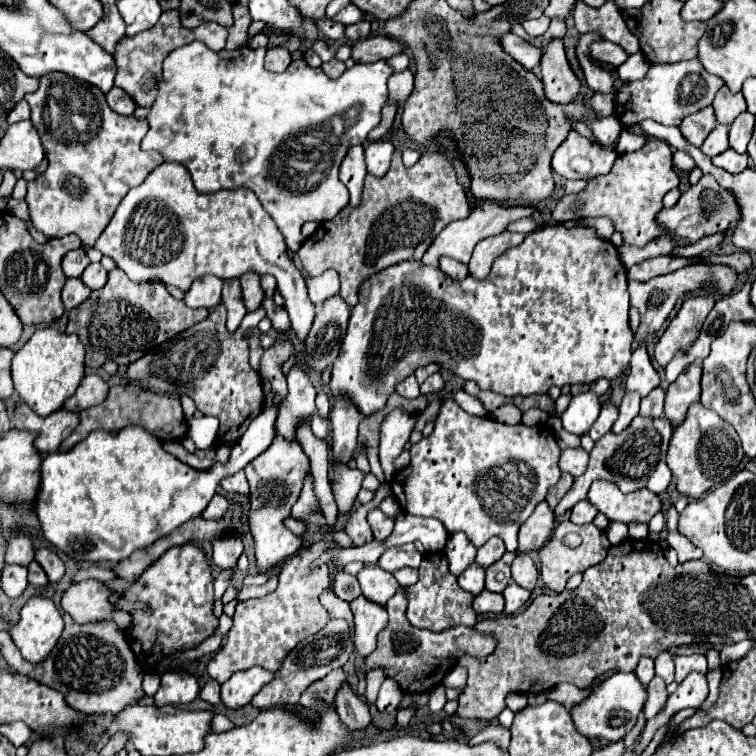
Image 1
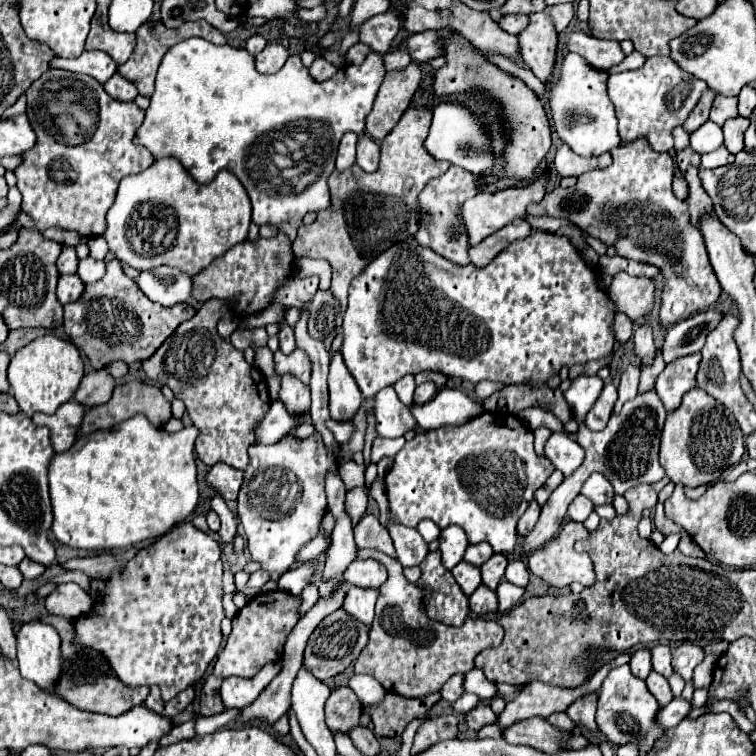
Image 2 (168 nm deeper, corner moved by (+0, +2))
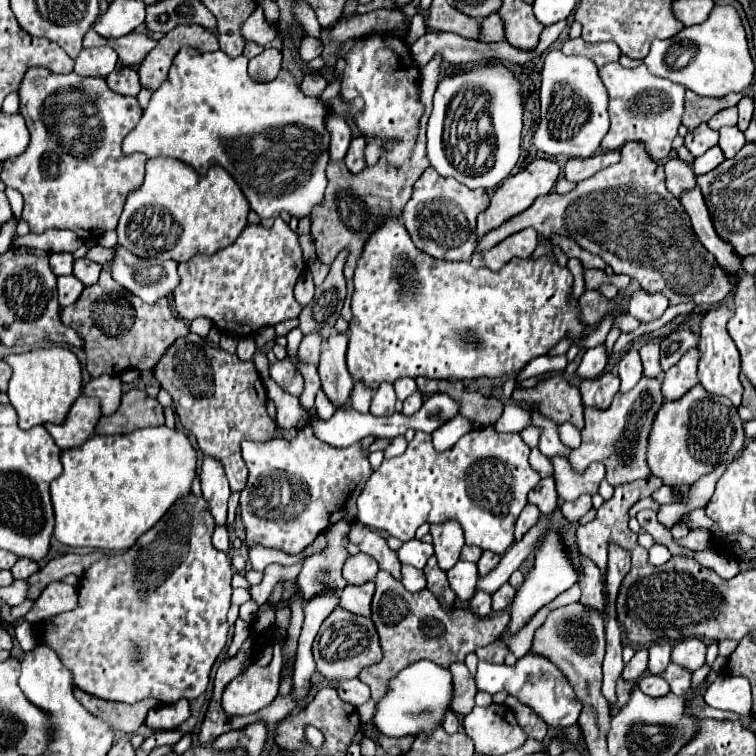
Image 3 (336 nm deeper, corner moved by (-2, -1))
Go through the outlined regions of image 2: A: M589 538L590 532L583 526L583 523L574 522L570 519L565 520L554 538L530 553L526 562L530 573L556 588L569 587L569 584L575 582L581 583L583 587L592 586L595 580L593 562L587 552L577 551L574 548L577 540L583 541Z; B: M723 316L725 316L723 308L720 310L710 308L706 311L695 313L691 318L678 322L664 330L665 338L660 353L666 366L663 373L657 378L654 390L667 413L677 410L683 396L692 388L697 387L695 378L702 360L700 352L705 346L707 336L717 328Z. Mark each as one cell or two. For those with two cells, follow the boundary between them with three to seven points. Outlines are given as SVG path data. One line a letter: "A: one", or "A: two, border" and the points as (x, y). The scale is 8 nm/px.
A: one
B: two, border (699, 353), (683, 355), (666, 364)

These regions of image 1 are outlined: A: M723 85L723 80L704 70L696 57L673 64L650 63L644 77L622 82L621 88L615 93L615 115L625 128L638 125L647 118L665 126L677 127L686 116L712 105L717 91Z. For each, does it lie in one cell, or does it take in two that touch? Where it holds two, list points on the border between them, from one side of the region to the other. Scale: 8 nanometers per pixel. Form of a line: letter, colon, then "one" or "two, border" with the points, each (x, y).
A: one

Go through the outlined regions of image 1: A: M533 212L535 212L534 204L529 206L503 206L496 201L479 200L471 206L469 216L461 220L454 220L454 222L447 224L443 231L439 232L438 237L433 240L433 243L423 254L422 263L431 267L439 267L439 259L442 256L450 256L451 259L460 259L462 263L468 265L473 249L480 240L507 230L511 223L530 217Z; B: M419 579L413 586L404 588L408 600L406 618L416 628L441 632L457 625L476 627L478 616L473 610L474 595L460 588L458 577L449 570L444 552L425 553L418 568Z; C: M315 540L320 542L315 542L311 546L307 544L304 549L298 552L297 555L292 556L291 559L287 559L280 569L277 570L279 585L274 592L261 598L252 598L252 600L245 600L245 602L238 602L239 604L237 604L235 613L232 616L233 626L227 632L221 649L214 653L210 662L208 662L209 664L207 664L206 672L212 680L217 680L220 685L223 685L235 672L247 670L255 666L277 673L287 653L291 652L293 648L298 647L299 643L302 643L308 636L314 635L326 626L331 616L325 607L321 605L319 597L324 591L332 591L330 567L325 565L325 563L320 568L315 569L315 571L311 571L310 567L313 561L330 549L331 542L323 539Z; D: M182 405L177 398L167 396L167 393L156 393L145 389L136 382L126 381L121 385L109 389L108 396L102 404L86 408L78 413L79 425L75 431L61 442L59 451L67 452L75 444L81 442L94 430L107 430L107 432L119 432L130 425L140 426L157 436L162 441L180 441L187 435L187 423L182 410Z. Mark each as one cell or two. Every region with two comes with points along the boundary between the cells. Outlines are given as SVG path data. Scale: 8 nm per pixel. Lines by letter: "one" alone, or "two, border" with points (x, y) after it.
A: one
B: one
C: one
D: one

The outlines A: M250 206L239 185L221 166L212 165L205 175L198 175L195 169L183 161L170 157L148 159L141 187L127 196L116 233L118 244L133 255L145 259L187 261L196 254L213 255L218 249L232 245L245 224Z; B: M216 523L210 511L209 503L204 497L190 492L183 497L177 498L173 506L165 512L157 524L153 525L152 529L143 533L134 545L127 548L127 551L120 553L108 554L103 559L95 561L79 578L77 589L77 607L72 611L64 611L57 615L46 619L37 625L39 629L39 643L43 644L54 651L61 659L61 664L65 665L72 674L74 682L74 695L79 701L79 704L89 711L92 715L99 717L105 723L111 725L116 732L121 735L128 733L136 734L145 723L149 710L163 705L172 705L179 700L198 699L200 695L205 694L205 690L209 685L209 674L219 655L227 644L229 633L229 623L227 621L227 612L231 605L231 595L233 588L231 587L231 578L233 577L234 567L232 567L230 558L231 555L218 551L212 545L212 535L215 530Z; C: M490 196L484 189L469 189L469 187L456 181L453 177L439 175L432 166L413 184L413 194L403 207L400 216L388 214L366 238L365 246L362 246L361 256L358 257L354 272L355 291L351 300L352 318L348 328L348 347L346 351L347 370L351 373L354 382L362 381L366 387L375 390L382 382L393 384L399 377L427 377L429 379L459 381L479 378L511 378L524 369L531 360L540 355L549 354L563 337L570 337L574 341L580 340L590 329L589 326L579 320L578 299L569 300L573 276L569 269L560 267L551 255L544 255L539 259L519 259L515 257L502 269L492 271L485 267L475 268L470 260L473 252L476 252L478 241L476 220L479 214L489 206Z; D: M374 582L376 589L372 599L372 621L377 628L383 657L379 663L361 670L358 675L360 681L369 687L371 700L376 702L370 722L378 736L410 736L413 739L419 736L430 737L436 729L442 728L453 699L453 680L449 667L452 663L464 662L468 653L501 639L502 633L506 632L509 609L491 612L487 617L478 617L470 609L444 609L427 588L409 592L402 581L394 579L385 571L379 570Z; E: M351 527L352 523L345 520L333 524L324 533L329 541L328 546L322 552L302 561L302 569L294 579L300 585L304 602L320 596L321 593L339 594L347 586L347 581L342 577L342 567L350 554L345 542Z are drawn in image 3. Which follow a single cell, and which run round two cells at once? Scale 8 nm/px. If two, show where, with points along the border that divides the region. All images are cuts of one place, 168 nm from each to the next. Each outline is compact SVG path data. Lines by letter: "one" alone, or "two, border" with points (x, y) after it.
A: one
B: two, border (74, 688), (105, 700), (134, 703), (152, 697), (160, 703)
C: two, border (400, 216), (401, 224), (412, 242), (422, 252), (442, 260), (469, 261)
D: two, border (448, 668), (428, 659), (414, 660), (401, 668), (388, 681), (385, 691), (375, 701)
E: one

